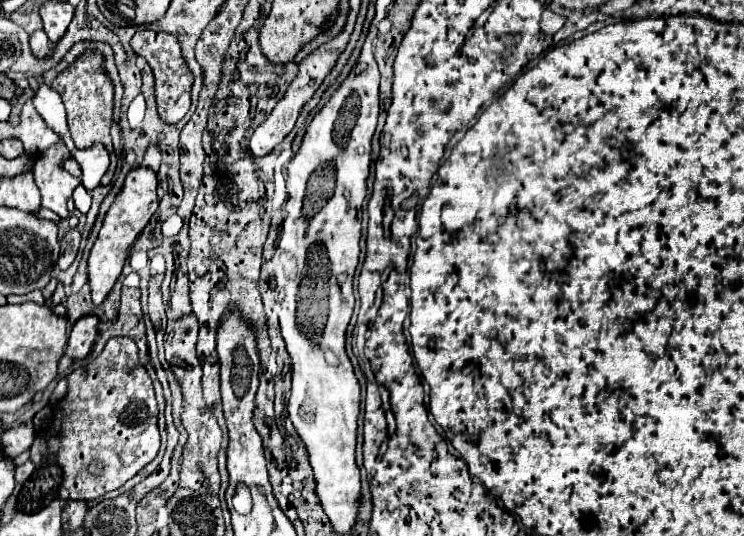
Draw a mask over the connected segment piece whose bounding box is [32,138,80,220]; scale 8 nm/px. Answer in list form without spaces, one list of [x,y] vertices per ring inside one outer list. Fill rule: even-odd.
[[[60,138],[54,146],[34,156],[34,180],[42,194],[42,208],[56,212],[60,218],[70,218],[66,202],[72,198],[74,188],[80,184],[78,178],[72,178],[62,164],[70,160],[72,154],[64,140]]]

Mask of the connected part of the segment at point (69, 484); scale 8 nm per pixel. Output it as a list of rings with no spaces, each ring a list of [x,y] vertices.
[[[126,336],[108,340],[98,358],[82,368],[72,370],[66,378],[68,394],[56,406],[54,422],[48,436],[48,458],[56,460],[62,466],[62,484],[68,488],[72,500],[94,500],[104,496],[106,492],[118,490],[124,482],[128,482],[156,458],[160,450],[160,432],[154,386],[146,368],[138,360],[138,348],[134,340]]]

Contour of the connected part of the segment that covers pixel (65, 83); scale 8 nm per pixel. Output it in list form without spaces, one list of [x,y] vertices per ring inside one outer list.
[[[86,54],[82,56],[74,66],[70,66],[66,72],[58,74],[52,82],[52,90],[56,90],[64,102],[66,116],[68,116],[68,128],[72,134],[74,144],[80,150],[92,148],[94,144],[102,144],[110,154],[112,140],[110,140],[110,124],[112,124],[112,96],[114,88],[104,74],[100,54]]]

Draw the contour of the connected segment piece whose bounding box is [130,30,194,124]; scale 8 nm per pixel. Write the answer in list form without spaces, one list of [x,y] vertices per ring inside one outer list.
[[[140,30],[130,40],[130,46],[132,46],[134,54],[142,56],[154,72],[154,78],[156,78],[156,104],[158,104],[160,118],[168,124],[180,122],[186,116],[186,112],[190,110],[190,104],[192,104],[190,90],[192,90],[192,84],[194,84],[194,76],[192,76],[190,68],[186,66],[186,60],[182,58],[182,48],[180,48],[178,38],[174,38],[172,34],[166,34],[166,32]]]

